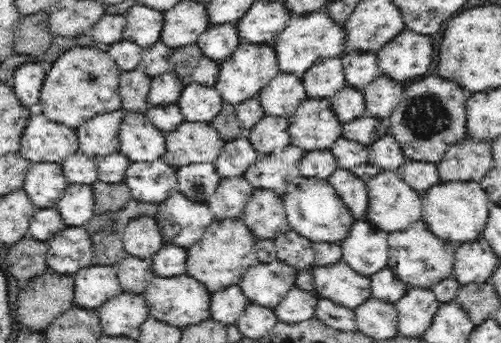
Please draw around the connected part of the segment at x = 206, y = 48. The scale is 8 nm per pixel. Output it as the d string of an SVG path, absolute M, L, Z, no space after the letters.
M227 23L219 26L209 24L206 31L197 39L203 56L218 63L232 56L239 47L239 35L236 24Z

